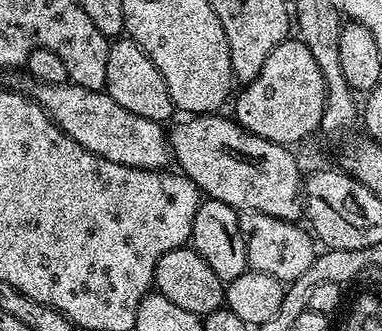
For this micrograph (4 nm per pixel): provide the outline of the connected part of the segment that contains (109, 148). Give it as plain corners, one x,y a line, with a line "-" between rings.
70,80
61,84
35,82
32,87
30,97
70,138
77,140
83,150
113,160
113,164
142,170
161,170
172,161
168,131
160,123
145,120
145,116
133,116
129,108
121,108
121,104
103,90
81,88

